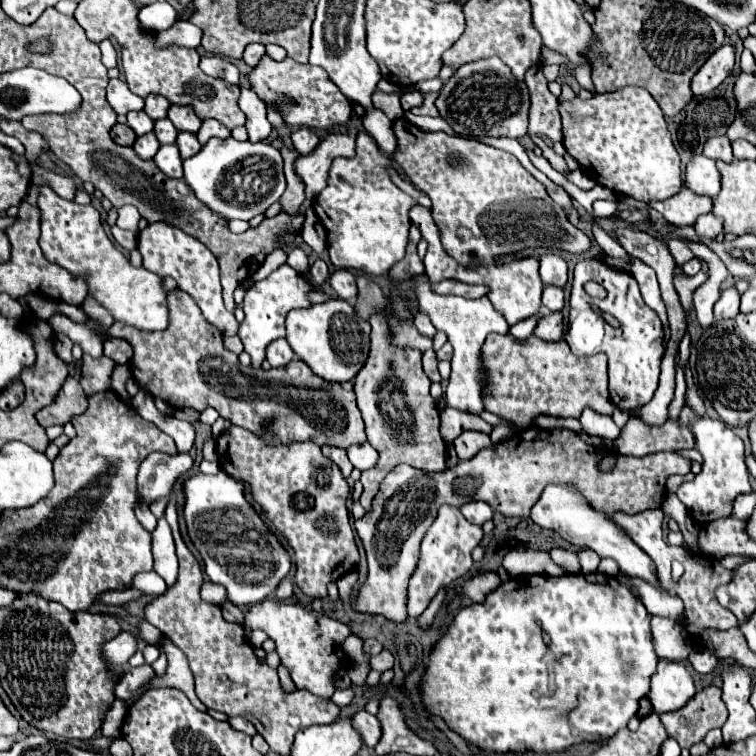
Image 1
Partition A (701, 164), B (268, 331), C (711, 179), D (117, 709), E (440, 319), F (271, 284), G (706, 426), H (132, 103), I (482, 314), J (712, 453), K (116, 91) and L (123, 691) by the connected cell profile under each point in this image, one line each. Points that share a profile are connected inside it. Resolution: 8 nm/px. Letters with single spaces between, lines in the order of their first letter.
A C
B F
D
E I
G J
H K
L

